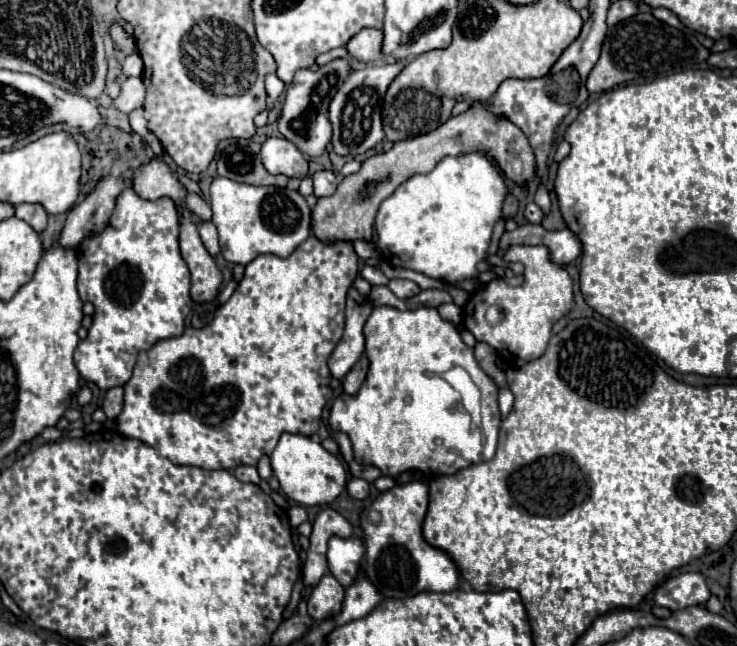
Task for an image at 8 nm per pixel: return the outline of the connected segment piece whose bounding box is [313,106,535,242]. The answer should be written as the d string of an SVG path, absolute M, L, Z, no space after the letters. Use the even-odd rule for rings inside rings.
M473 106L459 116L451 116L445 124L429 134L395 142L389 152L381 152L363 160L359 172L345 176L333 196L319 198L313 208L313 234L321 240L369 240L381 202L389 198L389 194L393 194L401 182L413 174L433 170L433 166L445 156L467 152L487 152L491 158L495 156L507 178L515 182L527 182L535 174L535 154L525 134L507 118L497 118L487 112L487 108Z

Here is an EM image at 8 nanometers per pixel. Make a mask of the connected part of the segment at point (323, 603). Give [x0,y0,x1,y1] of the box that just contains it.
[307,574,343,622]

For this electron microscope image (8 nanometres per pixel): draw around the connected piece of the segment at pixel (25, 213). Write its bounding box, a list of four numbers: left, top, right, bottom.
[15,204,47,232]

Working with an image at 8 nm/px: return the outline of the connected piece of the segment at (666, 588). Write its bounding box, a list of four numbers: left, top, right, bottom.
[655,572,711,612]

